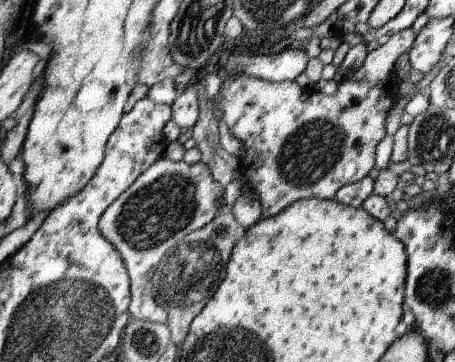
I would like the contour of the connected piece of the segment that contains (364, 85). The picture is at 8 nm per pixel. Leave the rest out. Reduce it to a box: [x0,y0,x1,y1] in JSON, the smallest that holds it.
[212,28,415,218]

